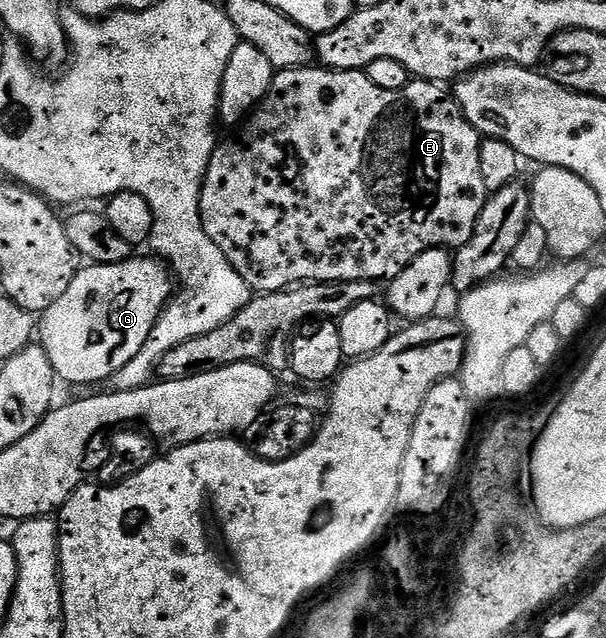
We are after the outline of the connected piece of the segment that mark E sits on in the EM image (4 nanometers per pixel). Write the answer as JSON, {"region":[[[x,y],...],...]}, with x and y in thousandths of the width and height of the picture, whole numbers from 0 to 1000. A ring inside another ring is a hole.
{"region":[[[497,105],[493,108],[465,108],[450,113],[446,143],[429,157],[429,163],[403,185],[394,201],[384,207],[391,208],[378,221],[365,219],[358,226],[356,235],[350,240],[350,248],[343,257],[340,274],[337,276],[337,292],[330,301],[333,356],[340,362],[340,368],[347,368],[347,375],[353,375],[353,382],[360,386],[360,393],[366,393],[366,400],[373,400],[373,406],[386,418],[386,425],[393,425],[393,431],[399,431],[399,437],[406,437],[409,451],[416,455],[417,461],[464,459],[467,453],[480,453],[490,447],[513,444],[517,440],[619,440],[622,444],[634,444],[649,434],[655,434],[670,417],[683,412],[683,406],[690,406],[690,400],[696,400],[703,393],[710,393],[711,390],[751,393],[761,390],[766,384],[772,384],[782,368],[782,356],[785,354],[789,337],[795,331],[799,320],[805,315],[809,304],[802,293],[802,285],[795,281],[794,259],[789,251],[789,237],[792,235],[795,216],[787,202],[769,187],[769,180],[761,174],[759,163],[752,160],[751,150],[741,141],[738,146],[733,141],[738,138],[731,132],[716,127],[680,124],[675,125],[670,136],[663,136],[657,143],[630,143],[630,136],[617,136],[617,130],[611,130],[606,113],[591,108],[515,107]]]}

